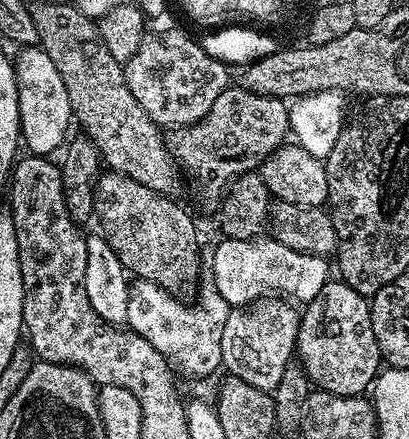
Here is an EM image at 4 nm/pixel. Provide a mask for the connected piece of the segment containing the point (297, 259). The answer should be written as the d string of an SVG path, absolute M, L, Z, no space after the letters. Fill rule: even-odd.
M270 237L267 247L246 247L246 240L233 243L230 238L223 238L226 247L213 248L214 284L213 290L230 303L231 308L261 300L269 291L279 291L301 305L310 305L322 295L324 285L331 278L330 267L320 255L293 251ZM254 299L254 300L253 300Z

